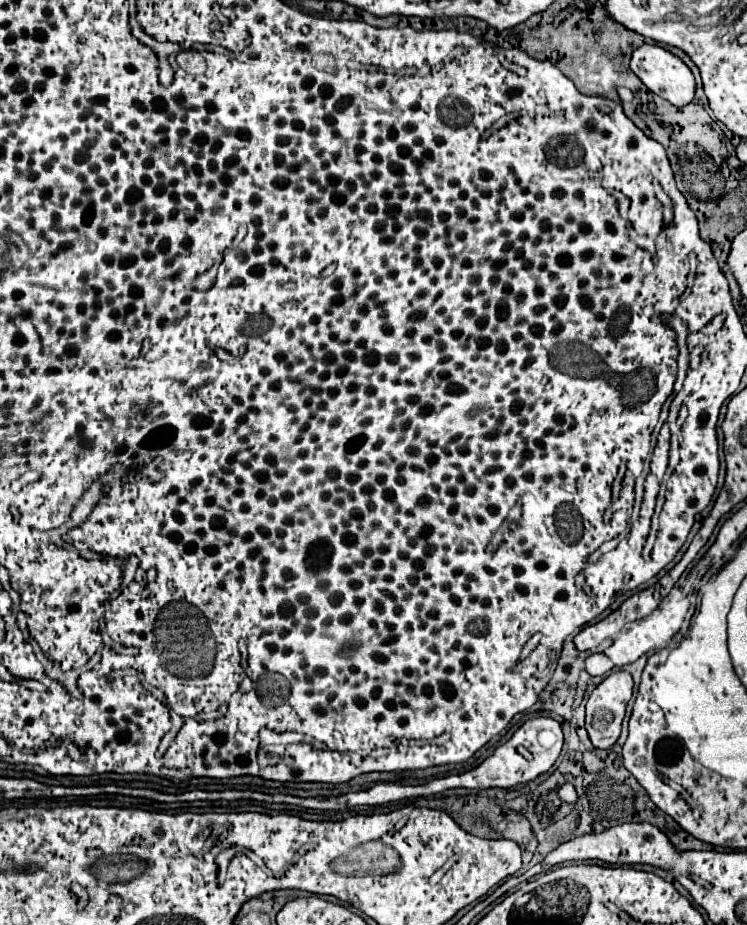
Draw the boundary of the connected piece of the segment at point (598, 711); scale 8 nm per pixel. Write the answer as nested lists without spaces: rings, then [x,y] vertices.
[[[613,671],[589,695],[585,729],[597,749],[611,749],[619,739],[625,705],[631,693],[631,675],[627,671]]]

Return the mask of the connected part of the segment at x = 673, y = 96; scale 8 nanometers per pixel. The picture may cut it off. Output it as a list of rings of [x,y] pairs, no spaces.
[[[641,45],[633,51],[631,59],[631,71],[645,83],[649,91],[655,95],[667,99],[675,107],[683,107],[693,101],[695,97],[695,77],[691,69],[681,61],[681,57],[673,55],[669,49],[663,49],[659,45]]]

